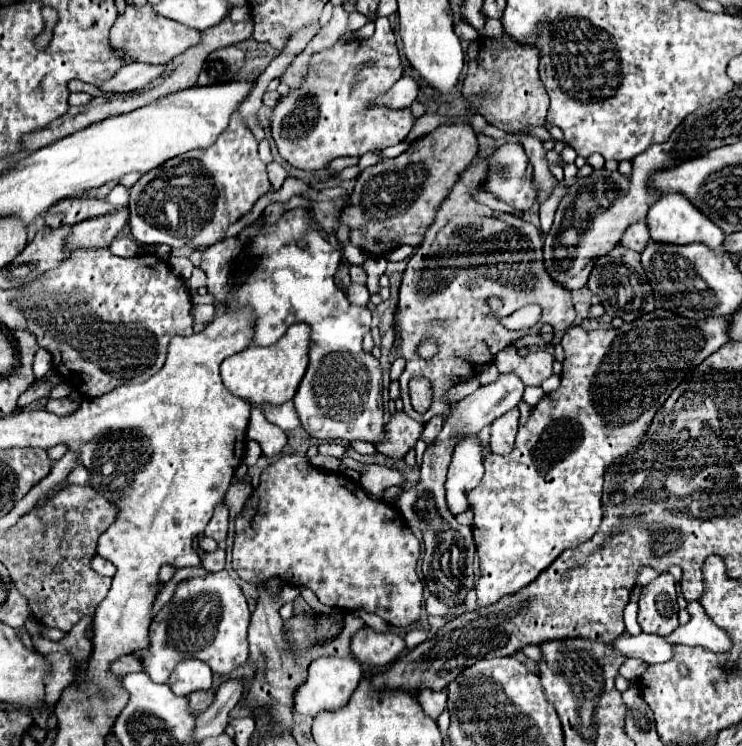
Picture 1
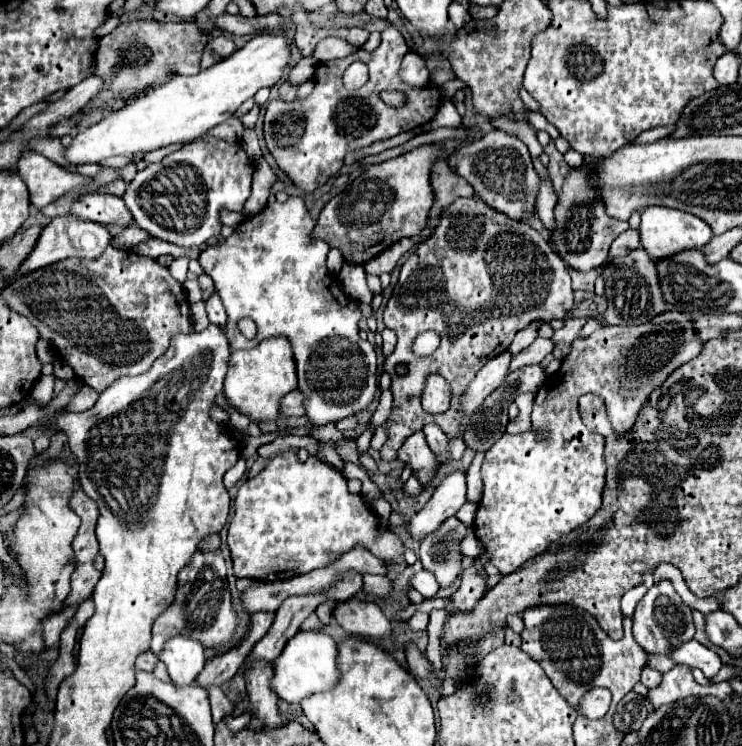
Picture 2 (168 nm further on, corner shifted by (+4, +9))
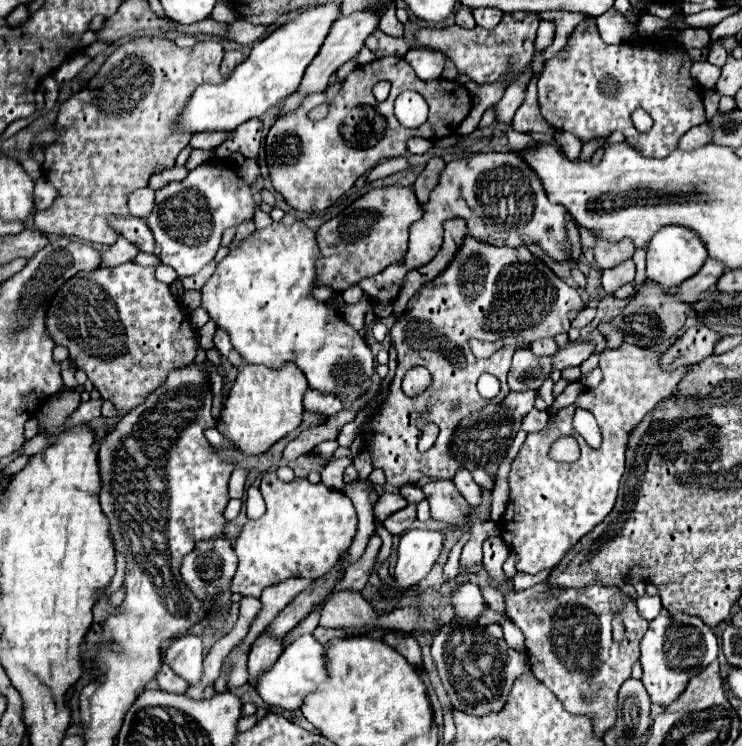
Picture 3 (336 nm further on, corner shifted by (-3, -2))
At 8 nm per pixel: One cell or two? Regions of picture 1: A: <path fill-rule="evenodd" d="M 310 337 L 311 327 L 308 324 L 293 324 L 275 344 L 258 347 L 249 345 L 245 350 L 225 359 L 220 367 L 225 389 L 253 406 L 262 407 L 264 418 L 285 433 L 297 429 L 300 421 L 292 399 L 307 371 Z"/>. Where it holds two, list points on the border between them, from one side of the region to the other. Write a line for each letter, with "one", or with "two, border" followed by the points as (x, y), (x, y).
A: two, border (291, 401), (288, 400), (279, 404), (266, 403), (262, 407)

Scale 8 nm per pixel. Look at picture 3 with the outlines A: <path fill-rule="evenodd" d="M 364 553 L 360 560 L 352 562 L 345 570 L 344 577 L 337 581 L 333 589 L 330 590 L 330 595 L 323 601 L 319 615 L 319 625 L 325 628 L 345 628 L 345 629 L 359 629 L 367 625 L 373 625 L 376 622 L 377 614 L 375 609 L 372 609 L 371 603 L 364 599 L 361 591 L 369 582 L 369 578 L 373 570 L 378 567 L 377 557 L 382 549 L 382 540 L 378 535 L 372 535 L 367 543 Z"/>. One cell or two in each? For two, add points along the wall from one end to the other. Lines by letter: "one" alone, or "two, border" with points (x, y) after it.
A: two, border (332, 590), (357, 590), (360, 592)

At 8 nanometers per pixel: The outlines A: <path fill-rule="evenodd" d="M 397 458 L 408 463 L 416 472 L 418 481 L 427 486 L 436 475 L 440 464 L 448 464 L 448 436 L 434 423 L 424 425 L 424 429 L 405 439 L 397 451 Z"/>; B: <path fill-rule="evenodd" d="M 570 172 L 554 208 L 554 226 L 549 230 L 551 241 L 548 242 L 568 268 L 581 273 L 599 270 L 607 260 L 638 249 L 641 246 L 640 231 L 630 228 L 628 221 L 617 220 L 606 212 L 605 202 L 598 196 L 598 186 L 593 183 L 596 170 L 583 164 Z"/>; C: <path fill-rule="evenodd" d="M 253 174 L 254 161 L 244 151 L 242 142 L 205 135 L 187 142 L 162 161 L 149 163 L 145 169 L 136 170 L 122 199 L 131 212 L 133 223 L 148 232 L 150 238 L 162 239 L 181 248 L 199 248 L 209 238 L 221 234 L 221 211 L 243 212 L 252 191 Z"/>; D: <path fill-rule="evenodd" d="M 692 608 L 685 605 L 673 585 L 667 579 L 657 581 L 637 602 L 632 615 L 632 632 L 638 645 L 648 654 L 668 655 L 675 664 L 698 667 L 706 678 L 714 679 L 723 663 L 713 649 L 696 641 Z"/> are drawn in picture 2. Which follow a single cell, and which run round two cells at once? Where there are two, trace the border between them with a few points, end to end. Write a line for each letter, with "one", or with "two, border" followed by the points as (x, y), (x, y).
A: two, border (421, 432), (424, 434), (427, 446), (440, 463)
B: two, border (629, 228), (610, 244), (607, 254), (608, 259)
C: one
D: two, border (693, 639), (678, 643), (668, 654)

